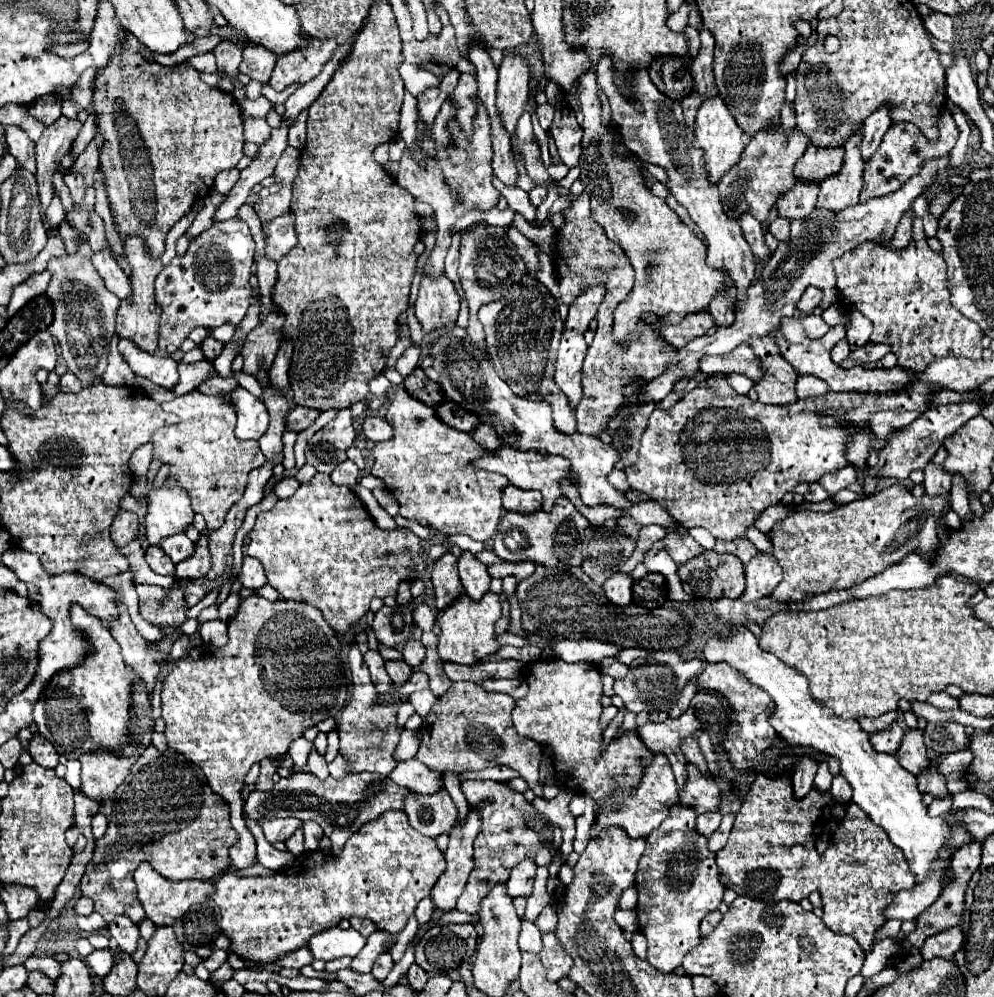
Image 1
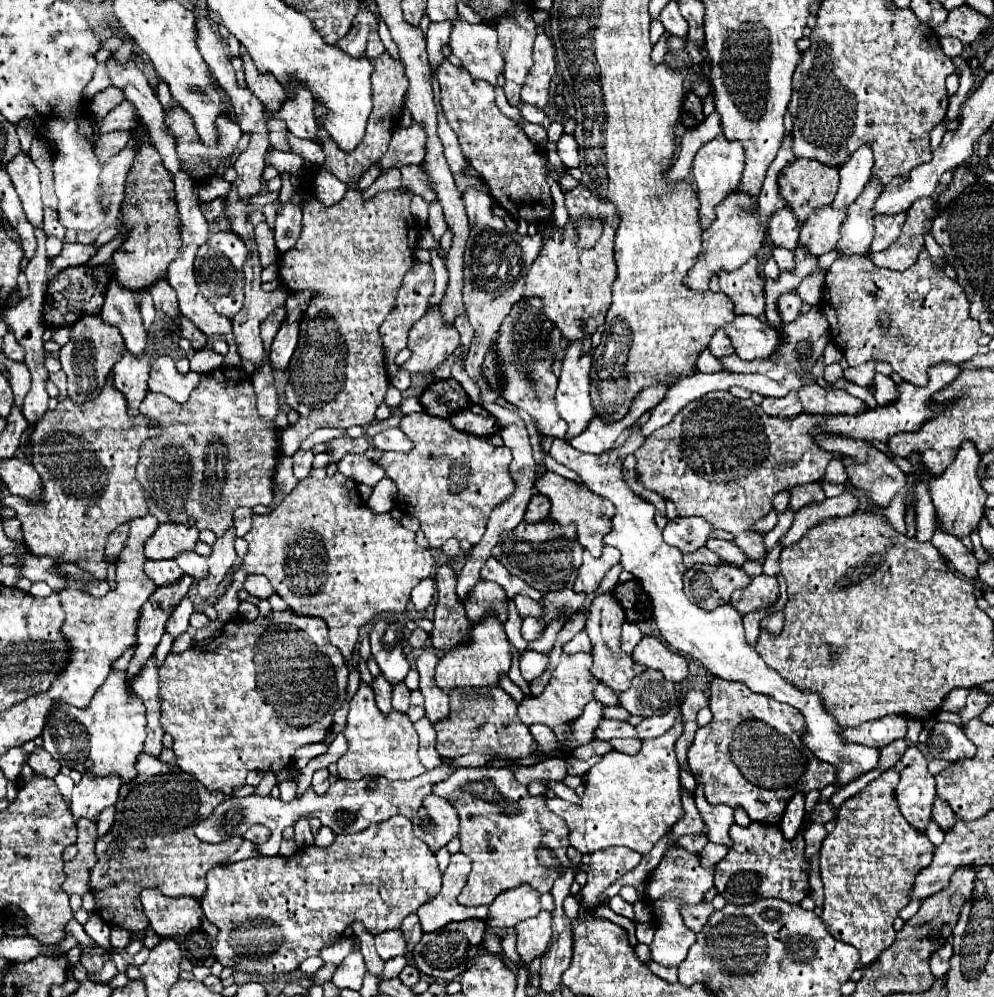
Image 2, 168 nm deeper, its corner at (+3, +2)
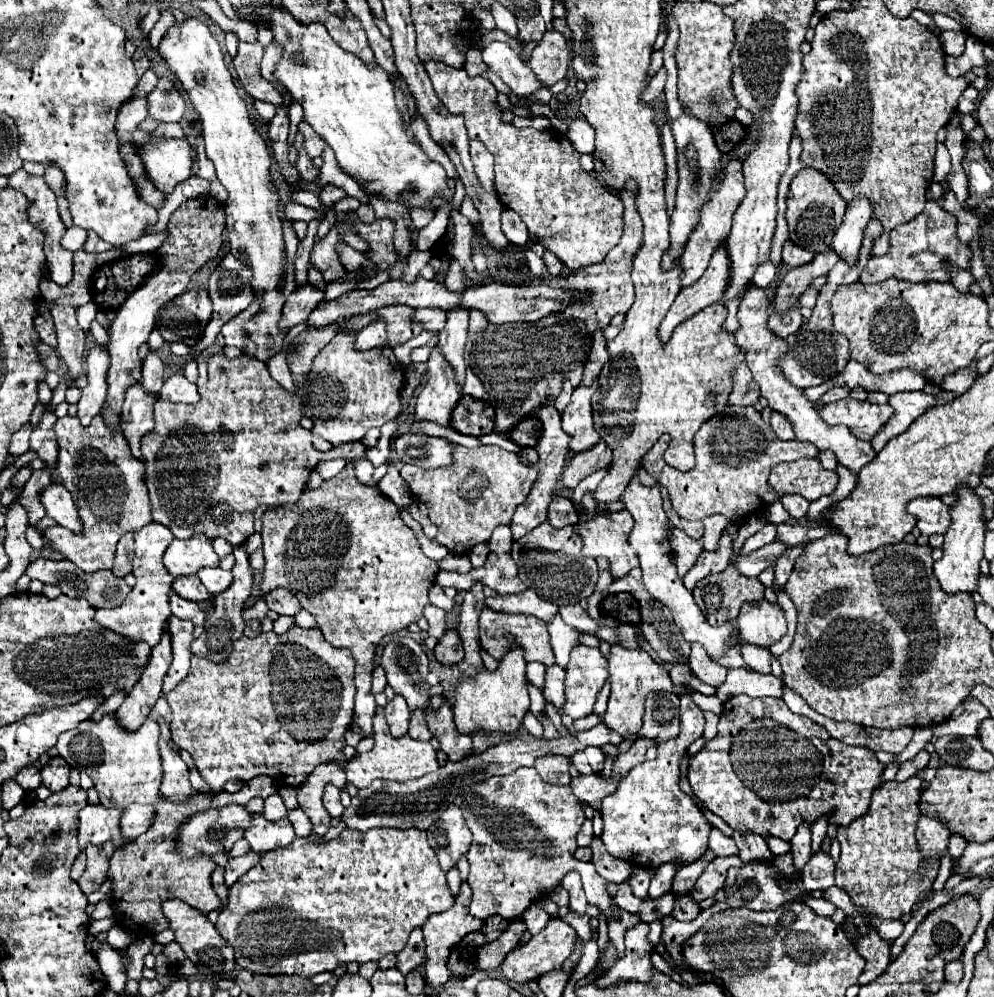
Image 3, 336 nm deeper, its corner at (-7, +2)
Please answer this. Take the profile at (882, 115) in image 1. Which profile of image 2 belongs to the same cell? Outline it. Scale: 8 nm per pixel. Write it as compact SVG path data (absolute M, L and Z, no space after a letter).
M862 146L858 152L854 152L854 158L850 158L840 168L840 188L838 188L836 198L832 202L834 208L844 210L860 196L866 182L870 180L872 164L874 164L874 158L872 158L870 148Z

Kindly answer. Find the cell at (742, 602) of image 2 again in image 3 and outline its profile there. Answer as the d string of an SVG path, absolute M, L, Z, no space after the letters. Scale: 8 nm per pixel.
M766 598L744 604L736 624L746 642L764 648L770 648L786 634L786 614L782 606L768 602Z

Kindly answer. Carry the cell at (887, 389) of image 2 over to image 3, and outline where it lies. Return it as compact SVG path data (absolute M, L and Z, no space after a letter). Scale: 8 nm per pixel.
M914 390L914 392L896 392L894 396L890 396L888 404L894 408L894 414L890 416L888 426L884 426L884 434L890 438L902 434L920 414L924 414L928 408L932 408L934 404L944 404L954 400L956 394L948 394L948 396L940 396L940 400L936 400L936 396L926 394L922 390Z

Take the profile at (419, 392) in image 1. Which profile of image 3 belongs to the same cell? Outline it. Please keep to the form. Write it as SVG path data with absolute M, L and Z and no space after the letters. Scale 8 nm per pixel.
M464 394L452 410L452 428L470 436L488 434L494 430L494 408L486 400Z

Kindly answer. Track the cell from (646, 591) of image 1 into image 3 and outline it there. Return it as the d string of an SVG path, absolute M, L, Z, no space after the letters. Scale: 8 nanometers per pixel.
M628 592L608 594L600 604L602 610L608 616L614 616L618 622L628 622L628 624L640 622L640 604L636 604L636 598Z

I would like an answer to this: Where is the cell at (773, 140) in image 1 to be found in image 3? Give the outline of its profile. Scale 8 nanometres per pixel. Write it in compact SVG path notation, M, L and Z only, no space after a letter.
M726 242L716 246L716 252L712 254L712 260L708 262L704 276L696 284L682 288L678 292L674 304L670 306L666 318L660 324L660 332L658 332L660 340L666 342L672 330L680 322L700 312L702 308L718 302L720 296L724 296L724 288L728 288L728 246Z

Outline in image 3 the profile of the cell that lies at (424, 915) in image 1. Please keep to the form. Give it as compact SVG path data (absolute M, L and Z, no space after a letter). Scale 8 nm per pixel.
M414 928L412 936L408 938L408 944L398 954L396 968L402 974L408 974L408 972L416 970L422 962L424 962L424 934L422 934L422 928Z

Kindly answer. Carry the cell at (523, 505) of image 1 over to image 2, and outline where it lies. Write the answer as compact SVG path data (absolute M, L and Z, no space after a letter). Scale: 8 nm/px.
M534 494L528 504L524 520L526 522L542 522L546 518L550 518L550 500L544 494Z

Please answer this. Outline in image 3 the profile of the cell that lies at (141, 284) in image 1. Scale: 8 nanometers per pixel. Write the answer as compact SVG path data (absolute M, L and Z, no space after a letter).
M140 382L130 386L126 392L126 400L122 406L122 430L126 440L132 446L132 454L136 458L142 460L140 454L140 438L144 434L148 434L154 428L154 420L152 420L152 406L158 400L156 394L148 392Z

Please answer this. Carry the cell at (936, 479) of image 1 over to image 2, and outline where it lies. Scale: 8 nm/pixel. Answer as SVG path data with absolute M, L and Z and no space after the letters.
M938 528L936 534L932 536L932 544L934 544L934 548L938 548L940 556L944 560L948 560L960 574L964 574L966 578L978 580L978 560L974 558L972 552L966 550L962 540L958 540L956 536L946 536Z

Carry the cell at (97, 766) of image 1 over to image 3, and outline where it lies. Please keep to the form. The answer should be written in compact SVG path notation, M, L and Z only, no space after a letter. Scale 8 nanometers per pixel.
M86 804L80 814L78 842L80 850L88 844L104 844L106 840L120 840L120 808L104 808L104 804Z

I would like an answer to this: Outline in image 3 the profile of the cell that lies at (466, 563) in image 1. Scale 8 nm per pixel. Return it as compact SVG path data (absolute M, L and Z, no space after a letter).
M488 606L482 608L480 614L480 646L494 656L496 660L500 660L504 656L504 652L512 646L512 644L520 644L524 648L524 658L526 662L542 662L546 666L554 664L554 654L550 648L550 634L546 630L546 622L528 614L508 614L508 612L496 612Z

